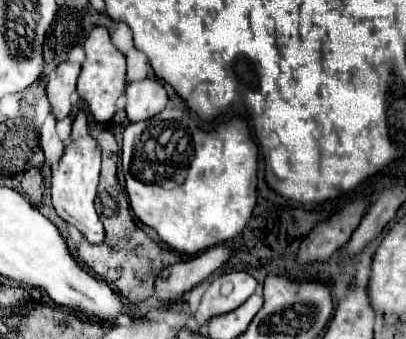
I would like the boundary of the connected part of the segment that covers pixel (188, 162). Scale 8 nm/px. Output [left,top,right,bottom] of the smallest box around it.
[122,79,258,255]

